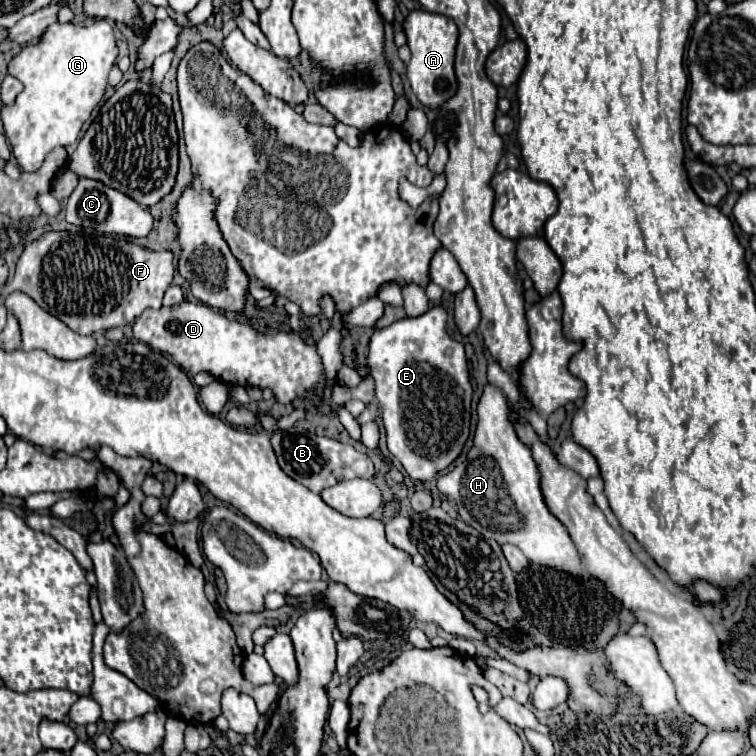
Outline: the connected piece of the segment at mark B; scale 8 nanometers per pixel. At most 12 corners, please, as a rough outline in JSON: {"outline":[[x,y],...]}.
{"outline":[[300,426],[272,432],[280,468],[320,494],[340,480],[372,478],[372,460],[350,444]]}

